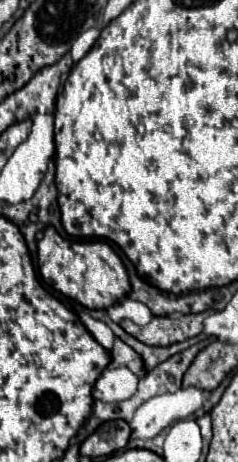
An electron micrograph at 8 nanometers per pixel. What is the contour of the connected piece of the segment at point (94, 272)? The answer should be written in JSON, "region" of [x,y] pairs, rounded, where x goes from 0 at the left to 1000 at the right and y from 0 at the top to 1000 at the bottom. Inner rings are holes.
{"region":[[[197,491],[164,522],[155,556],[172,600],[223,626],[256,630],[298,647],[324,647],[366,669],[458,669],[475,656],[508,652],[550,630],[517,565],[441,522],[290,526],[223,491]]]}

